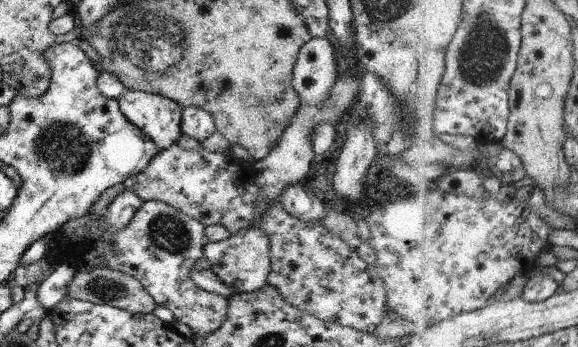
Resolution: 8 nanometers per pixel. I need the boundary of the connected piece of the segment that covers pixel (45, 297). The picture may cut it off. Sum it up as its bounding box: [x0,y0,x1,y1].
[37,263,76,312]

